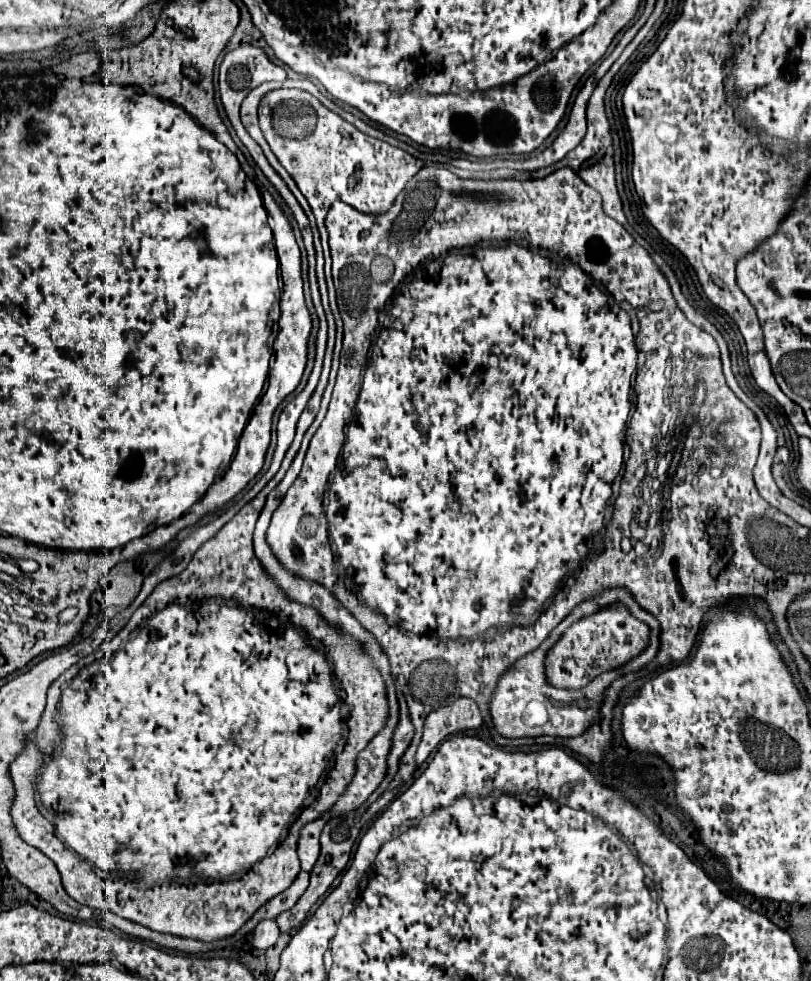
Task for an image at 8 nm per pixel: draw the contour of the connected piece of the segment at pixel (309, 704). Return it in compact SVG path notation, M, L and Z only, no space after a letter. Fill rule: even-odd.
M326 305L326 309L324 309L324 313L326 313L326 319L328 319L328 345L326 345L326 357L324 357L324 369L322 369L322 375L320 375L320 383L318 383L318 387L316 387L316 393L310 397L310 401L308 401L308 405L306 405L306 409L302 411L302 417L298 419L298 429L296 429L296 437L294 437L294 441L292 441L292 445L290 445L290 449L286 451L286 457L284 457L284 461L282 461L282 467L280 467L280 471L270 479L270 483L250 501L250 503L246 503L234 517L232 517L232 521L228 521L210 541L206 541L196 553L194 553L194 557L192 557L192 561L190 561L190 565L180 573L180 575L176 575L176 577L172 577L172 579L166 579L162 585L158 585L158 589L154 589L154 593L136 609L128 623L126 623L126 627L123 627L113 639L110 639L108 643L102 643L100 646L100 649L98 651L94 651L92 655L88 655L86 659L82 659L82 661L78 661L76 665L72 665L68 671L64 671L50 687L48 687L48 701L46 701L46 709L44 709L44 713L42 713L42 717L40 717L40 723L38 723L38 729L36 729L36 741L38 741L38 747L34 749L32 747L32 751L29 751L29 741L25 742L25 747L18 753L18 757L10 763L10 769L8 769L8 773L10 773L10 779L12 779L12 783L14 783L14 791L16 791L16 795L14 795L14 799L12 799L12 807L10 807L10 817L12 817L12 821L14 821L14 827L16 827L16 831L18 831L18 835L28 843L28 845L32 845L32 847L36 847L38 851L42 851L46 857L50 857L52 859L52 863L56 865L56 869L60 871L60 877L62 877L62 887L64 887L64 891L74 899L74 901L78 901L80 905L86 905L86 907L92 907L92 909L100 909L100 911L110 911L110 913L114 913L114 915L120 915L120 917L124 917L122 913L126 911L126 905L130 907L130 917L124 917L124 919L130 919L130 921L134 921L134 923L140 923L140 925L144 925L144 927L148 927L148 929L154 929L154 931L160 931L160 933L170 933L170 935L178 935L178 937L190 937L190 939L198 939L198 941L218 941L218 939L226 939L226 937L232 937L266 901L270 901L272 897L276 897L278 893L282 893L294 879L296 879L296 875L298 875L298 871L300 871L300 861L298 861L298 857L296 857L296 843L298 843L298 837L300 837L300 829L306 825L306 823L310 823L310 821L314 821L314 819L318 819L318 817L322 817L324 813L326 813L326 809L330 809L332 805L334 805L334 801L344 793L344 789L348 787L348 783L352 781L352 777L354 777L354 773L356 773L356 757L358 757L358 751L362 751L372 739L374 739L374 735L376 733L380 733L380 729L382 729L382 725L386 725L386 721L388 721L388 697L386 697L386 685L384 685L384 679L382 679L382 675L380 675L380 671L376 669L376 665L372 663L372 659L364 653L364 649L362 649L362 645L360 645L360 641L356 641L356 639L352 639L350 635L346 635L346 633L342 633L342 631L338 631L336 627L332 627L330 623L326 623L324 621L324 617L314 609L314 607L308 607L308 605L300 605L300 603L296 603L296 601L290 601L288 599L288 595L286 593L282 593L282 589L276 585L276 581L266 573L266 569L260 565L260 561L258 561L258 557L254 555L254 547L252 547L252 533L254 533L254 523L256 523L256 519L258 519L258 515L260 515L260 511L262 511L262 507L264 507L264 501L266 501L266 497L268 497L268 493L282 481L282 477L284 477L284 473L288 471L288 467L290 467L290 463L292 463L292 459L294 459L294 455L296 455L296 451L300 449L300 443L302 443L302 437L304 437L304 433L306 433L306 429L312 425L312 421L314 421L314 417L316 417L316 413L318 413L318 405L320 405L320 397L322 397L322 393L324 393L324 389L326 389L326 381L328 381L328 371L330 371L330 359L332 359L332 349L334 349L334 333L336 333L336 325L334 325L334 317L332 317L332 313L330 313L330 307ZM194 597L226 597L226 599L230 599L230 601L246 601L246 605L262 605L262 609L258 609L258 607L244 607L244 605L240 605L240 603L228 603L228 601L224 601L224 603L218 603L216 599L212 599L212 601L202 601L202 603L186 603L186 605L180 605L180 603L170 603L170 601L194 601ZM300 629L310 637L310 639L318 639L318 643L320 643L320 649L326 653L322 653L320 649L316 649L312 643L310 643L310 639L300 631ZM120 642L126 642L126 645L120 648ZM336 679L342 683L342 699L352 707L352 713L350 713L350 717L348 717L348 721L346 721L346 725L348 725L348 743L346 743L346 747L344 747L344 751L342 753L338 753L338 759L336 759L336 755L334 755L334 751L336 751L336 747L338 747L338 743L340 743L340 739L342 739L342 731L344 731L344 727L342 727L342 721L344 721L344 717L342 717L342 713L340 713L340 707L342 707L342 699L340 699L340 693L338 693L338 687L336 687ZM60 741L60 745L56 747L56 757L52 755L52 759L48 761L48 763L44 763L42 765L42 769L40 769L40 781L38 781L38 807L36 807L36 801L34 801L34 789L36 789L36 779L38 779L38 757L42 757L42 753L54 753L54 745ZM334 759L336 759L336 767L330 771L330 775L328 775L328 779L326 779L326 783L322 785L322 789L320 789L320 793L318 793L318 799L310 805L310 807L304 807L304 801L310 797L310 793L312 793L312 789L318 785L318 781L322 779L322 775L326 775L328 773L328 763L334 763ZM90 865L94 865L96 867L96 871L104 871L104 873L110 873L110 875L120 875L120 877L130 877L130 881L120 881L120 879L108 879L108 881L102 881L96 873L94 873L94 869L90 869Z

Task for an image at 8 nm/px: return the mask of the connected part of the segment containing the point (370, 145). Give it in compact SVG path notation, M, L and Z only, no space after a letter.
M300 89L266 93L258 107L258 119L264 139L308 199L320 229L334 201L344 201L366 215L386 213L406 183L424 167L424 161L364 135L352 123L326 109L314 95Z

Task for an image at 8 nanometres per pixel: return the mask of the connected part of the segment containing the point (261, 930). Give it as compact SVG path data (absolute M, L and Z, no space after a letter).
M260 921L258 927L254 929L254 941L252 941L252 945L256 949L266 951L268 947L272 947L276 943L278 935L280 935L280 931L278 931L276 921Z

